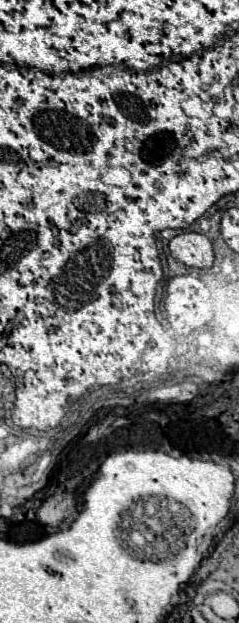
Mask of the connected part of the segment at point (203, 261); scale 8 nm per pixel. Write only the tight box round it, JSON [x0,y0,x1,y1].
[168,231,214,269]

